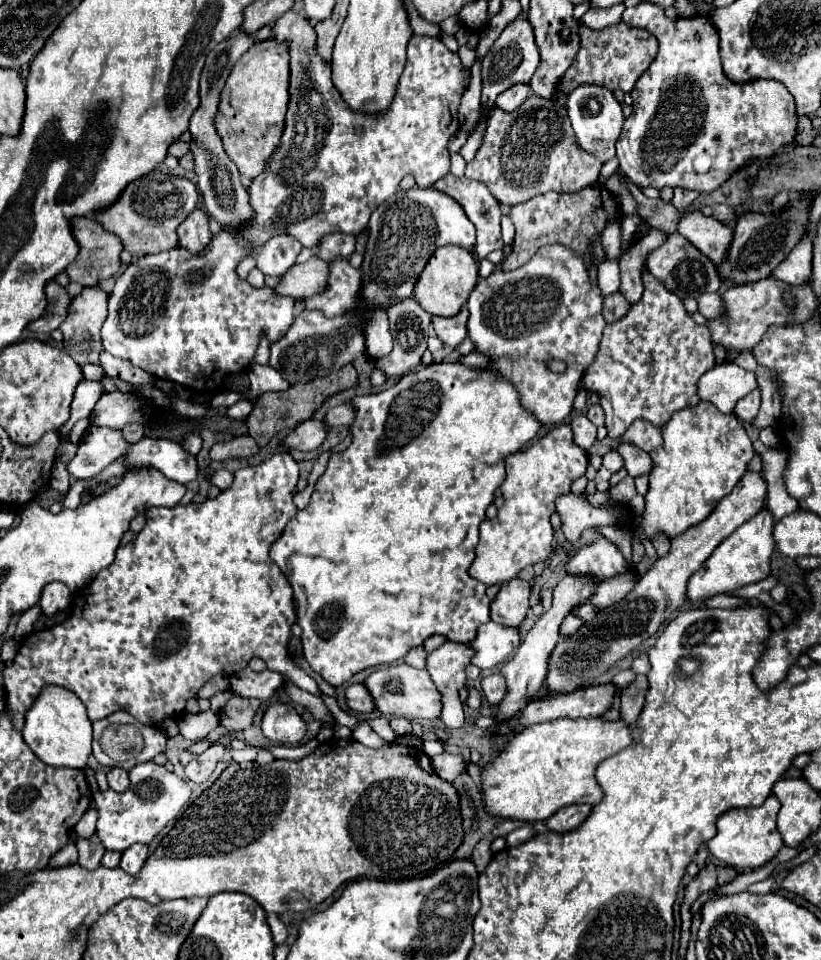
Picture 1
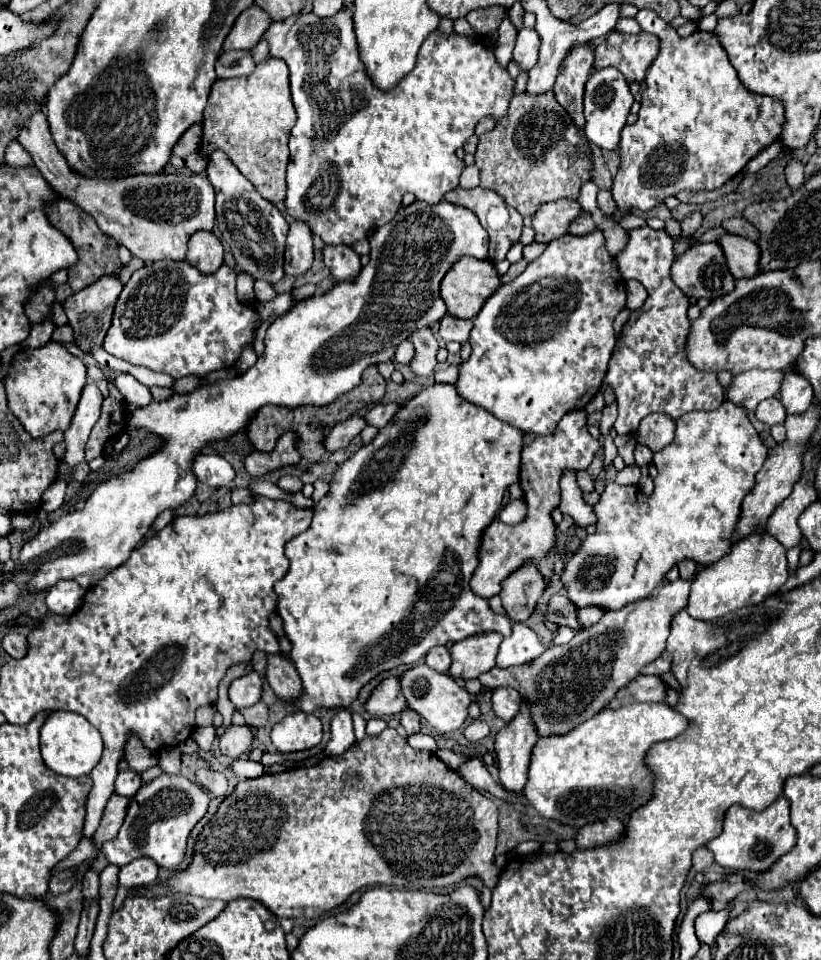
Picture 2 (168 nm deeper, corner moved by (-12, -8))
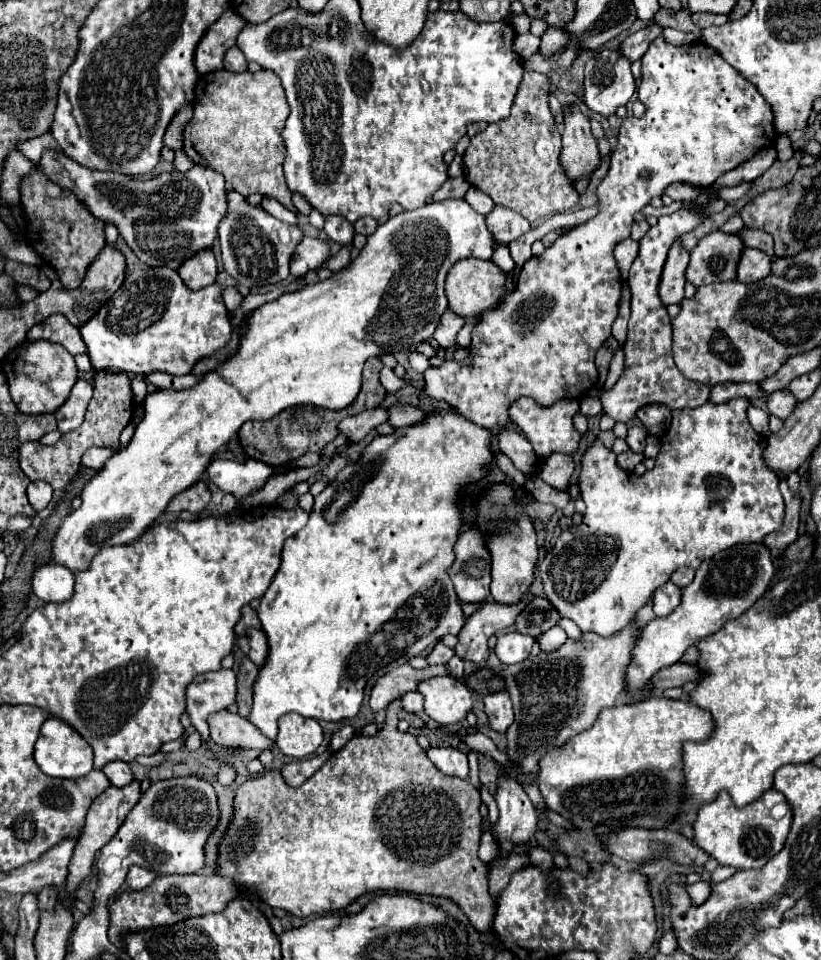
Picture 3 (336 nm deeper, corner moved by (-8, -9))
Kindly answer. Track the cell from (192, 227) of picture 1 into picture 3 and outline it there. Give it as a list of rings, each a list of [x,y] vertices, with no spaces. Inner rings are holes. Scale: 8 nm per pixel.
[[[211,249],[199,251],[191,259],[187,259],[181,265],[179,275],[191,291],[199,291],[207,285],[213,285],[215,277],[217,277],[217,261],[215,261],[213,251]]]

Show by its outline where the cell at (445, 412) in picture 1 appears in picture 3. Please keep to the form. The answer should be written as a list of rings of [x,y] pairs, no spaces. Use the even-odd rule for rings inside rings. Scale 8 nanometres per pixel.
[[[431,411],[421,423],[413,427],[403,427],[397,429],[391,435],[377,435],[371,445],[363,451],[361,459],[357,463],[347,465],[327,487],[321,495],[315,497],[315,505],[311,509],[311,517],[307,525],[291,537],[285,547],[283,547],[283,561],[281,567],[261,597],[261,603],[257,607],[257,615],[261,621],[261,629],[267,635],[267,645],[269,653],[265,663],[259,667],[257,679],[253,683],[253,705],[247,715],[247,719],[271,741],[275,741],[277,735],[277,719],[285,713],[299,713],[303,717],[311,719],[323,719],[323,721],[341,721],[341,719],[351,719],[357,715],[361,701],[363,701],[363,689],[367,679],[381,669],[383,665],[407,655],[415,657],[433,647],[443,635],[451,633],[457,635],[465,623],[461,603],[457,601],[453,583],[447,575],[447,569],[455,561],[453,553],[453,543],[457,541],[459,527],[461,527],[461,513],[459,513],[459,493],[467,483],[479,481],[485,477],[485,467],[493,461],[493,453],[489,451],[489,441],[491,433],[485,427],[477,427],[475,423],[463,419],[459,413],[451,411]]]

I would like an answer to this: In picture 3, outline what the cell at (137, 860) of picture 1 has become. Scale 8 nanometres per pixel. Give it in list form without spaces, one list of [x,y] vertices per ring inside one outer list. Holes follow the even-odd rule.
[[[131,867],[125,883],[131,891],[143,891],[155,877],[157,877],[155,871],[149,871],[149,869],[143,869],[143,867]]]

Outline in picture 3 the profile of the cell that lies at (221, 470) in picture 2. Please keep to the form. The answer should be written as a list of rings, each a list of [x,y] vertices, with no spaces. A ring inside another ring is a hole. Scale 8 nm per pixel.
[[[213,459],[207,467],[207,477],[221,491],[231,493],[235,499],[245,499],[259,491],[267,479],[273,475],[273,467],[247,459],[245,463],[237,463],[231,459]]]

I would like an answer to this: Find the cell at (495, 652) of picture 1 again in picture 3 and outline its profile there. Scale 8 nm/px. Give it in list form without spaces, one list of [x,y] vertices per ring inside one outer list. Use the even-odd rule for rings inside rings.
[[[511,631],[511,633],[505,633],[505,635],[501,635],[497,639],[495,653],[501,659],[501,663],[515,665],[515,663],[521,663],[521,661],[525,661],[529,657],[533,643],[535,643],[533,637]]]

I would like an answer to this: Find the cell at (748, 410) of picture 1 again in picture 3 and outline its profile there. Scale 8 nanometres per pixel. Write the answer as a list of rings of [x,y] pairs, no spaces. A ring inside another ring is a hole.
[[[781,389],[769,395],[767,399],[767,411],[779,419],[785,419],[793,413],[797,401],[793,399],[793,393],[789,389]]]

